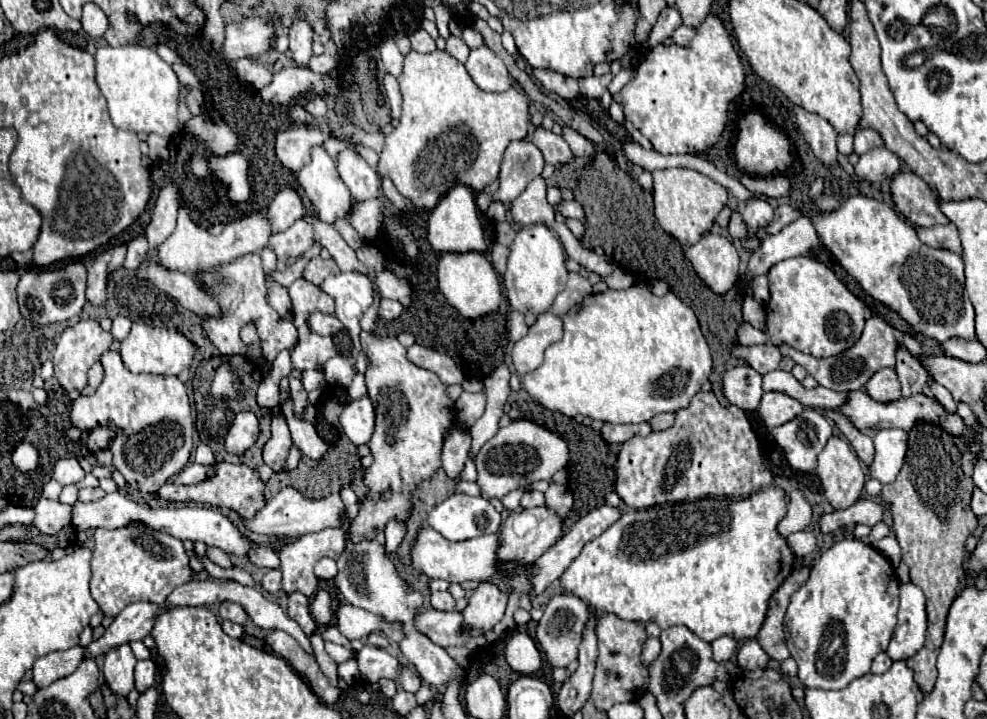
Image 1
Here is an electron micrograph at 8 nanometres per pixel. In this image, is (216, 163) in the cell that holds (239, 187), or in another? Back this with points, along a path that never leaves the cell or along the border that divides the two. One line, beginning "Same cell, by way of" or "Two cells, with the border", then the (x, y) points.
Same cell, by way of (238, 184)

